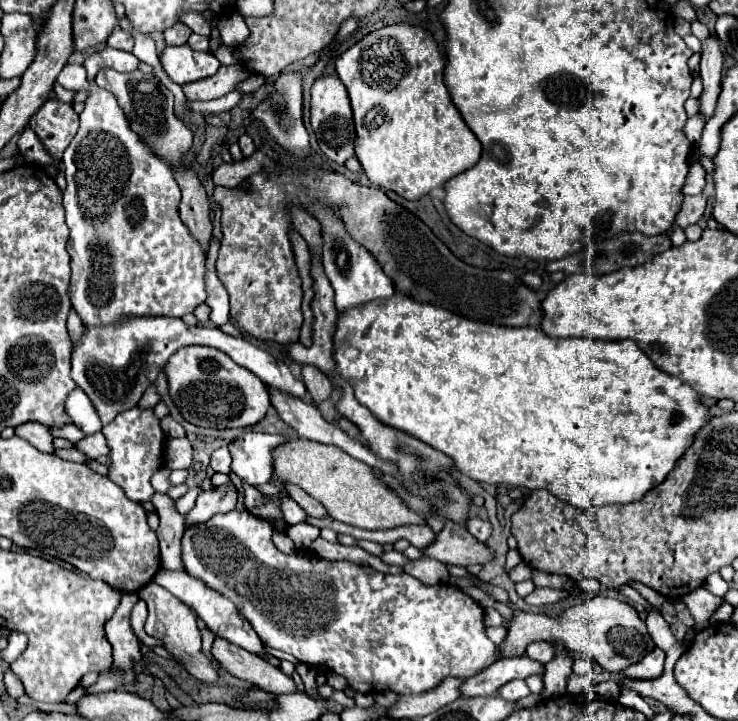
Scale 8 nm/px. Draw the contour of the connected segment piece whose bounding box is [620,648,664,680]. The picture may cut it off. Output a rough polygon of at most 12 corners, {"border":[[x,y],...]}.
{"border":[[656,648],[620,674],[652,680],[664,670],[664,652]]}

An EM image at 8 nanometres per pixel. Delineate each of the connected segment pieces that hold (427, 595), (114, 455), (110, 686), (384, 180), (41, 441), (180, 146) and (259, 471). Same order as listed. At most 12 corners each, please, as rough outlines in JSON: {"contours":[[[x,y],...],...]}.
{"contours":[[[216,514],[190,576],[260,640],[356,692],[494,660],[484,608]],[[152,410],[120,412],[102,434],[108,478],[148,502],[166,434]],[[112,672],[98,676],[88,694],[108,692],[122,686],[122,676]],[[430,32],[336,58],[374,186],[418,200],[480,158]],[[16,426],[16,434],[40,452],[54,452],[48,426]],[[100,68],[132,130],[170,166],[192,146],[154,74]],[[246,430],[228,444],[250,486],[272,478],[272,450],[288,440]]]}

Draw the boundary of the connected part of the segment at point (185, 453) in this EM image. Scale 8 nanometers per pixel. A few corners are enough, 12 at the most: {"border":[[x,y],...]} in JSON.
{"border":[[172,438],[166,448],[166,466],[186,470],[192,464],[188,438]]}

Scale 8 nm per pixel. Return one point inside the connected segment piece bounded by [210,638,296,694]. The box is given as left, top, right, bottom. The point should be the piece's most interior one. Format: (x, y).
(242, 664)

